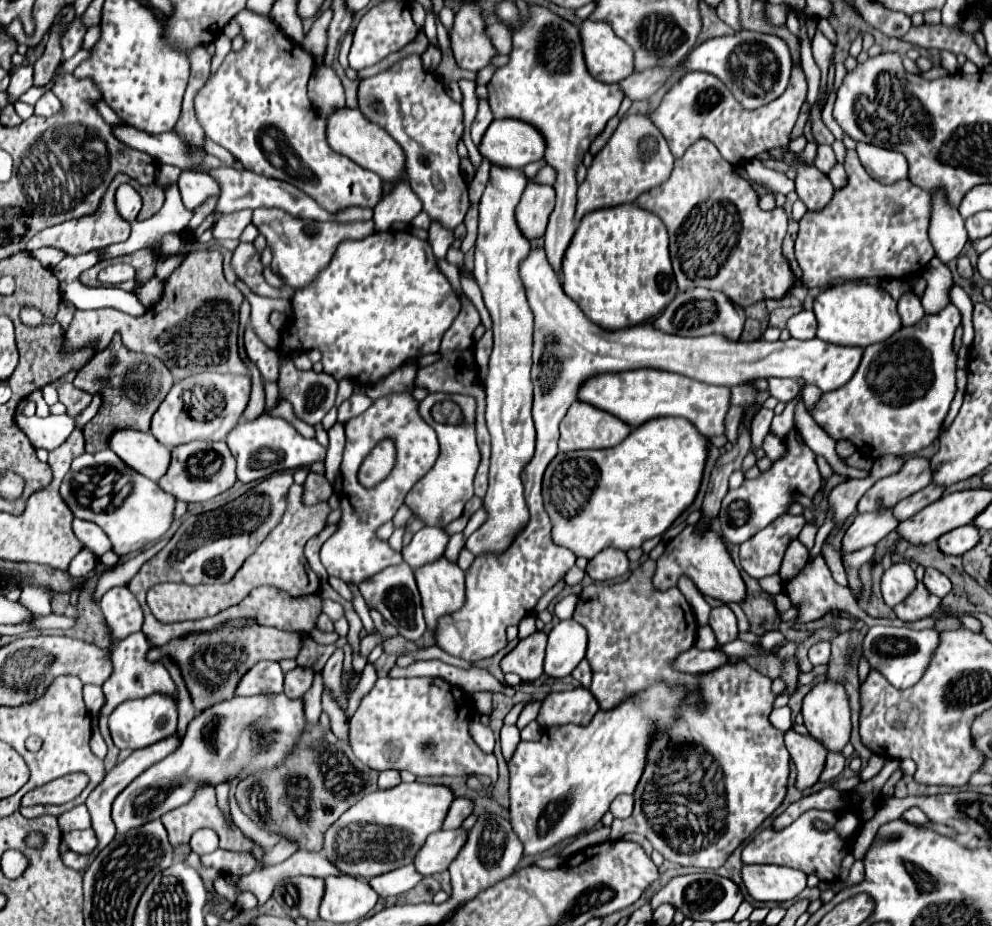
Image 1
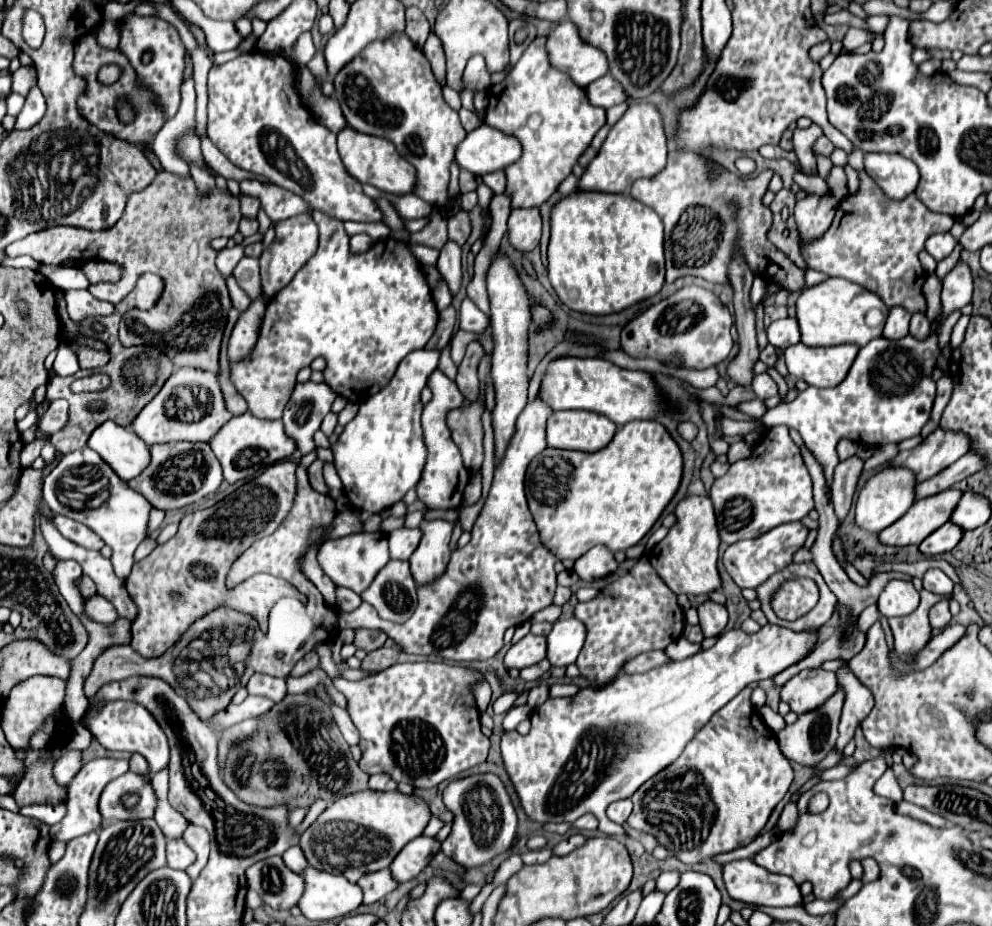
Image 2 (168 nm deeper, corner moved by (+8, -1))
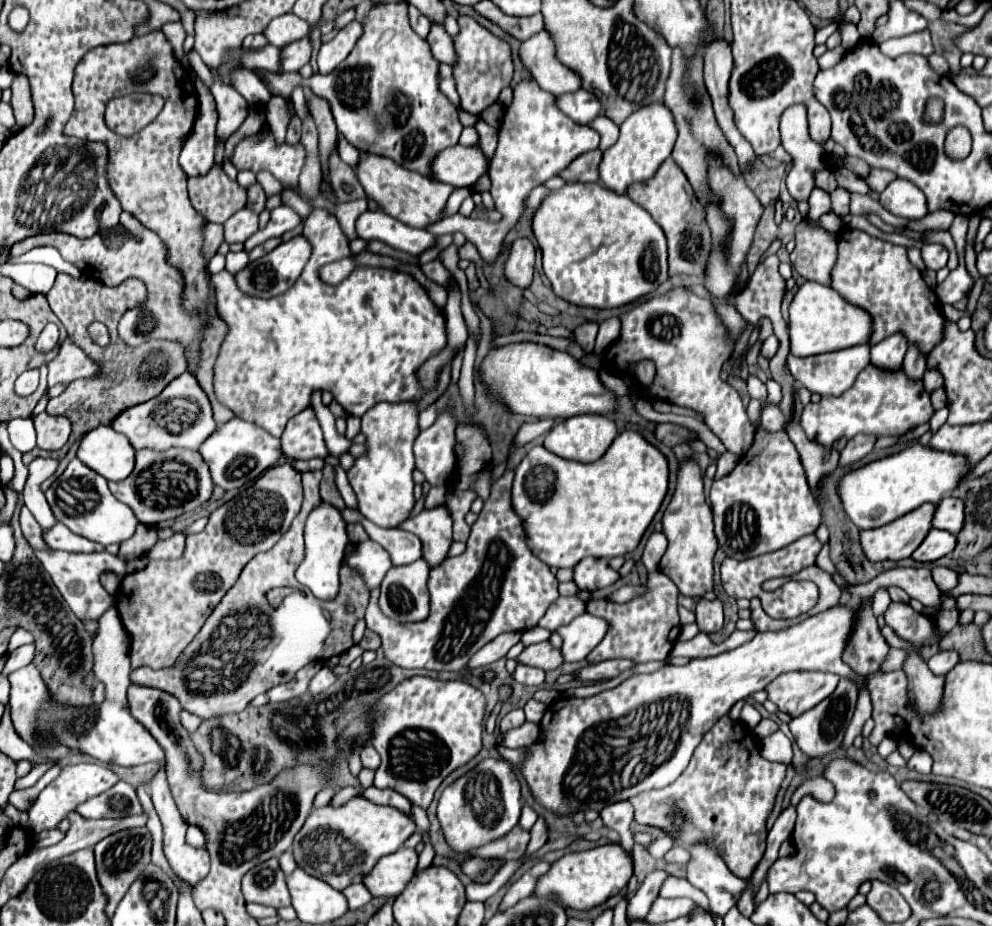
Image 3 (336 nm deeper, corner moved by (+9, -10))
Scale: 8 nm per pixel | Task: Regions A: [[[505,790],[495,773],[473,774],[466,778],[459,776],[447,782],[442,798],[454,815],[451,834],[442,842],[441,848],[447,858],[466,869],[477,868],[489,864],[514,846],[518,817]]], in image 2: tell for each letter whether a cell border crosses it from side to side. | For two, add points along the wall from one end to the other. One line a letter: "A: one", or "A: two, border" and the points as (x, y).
A: one

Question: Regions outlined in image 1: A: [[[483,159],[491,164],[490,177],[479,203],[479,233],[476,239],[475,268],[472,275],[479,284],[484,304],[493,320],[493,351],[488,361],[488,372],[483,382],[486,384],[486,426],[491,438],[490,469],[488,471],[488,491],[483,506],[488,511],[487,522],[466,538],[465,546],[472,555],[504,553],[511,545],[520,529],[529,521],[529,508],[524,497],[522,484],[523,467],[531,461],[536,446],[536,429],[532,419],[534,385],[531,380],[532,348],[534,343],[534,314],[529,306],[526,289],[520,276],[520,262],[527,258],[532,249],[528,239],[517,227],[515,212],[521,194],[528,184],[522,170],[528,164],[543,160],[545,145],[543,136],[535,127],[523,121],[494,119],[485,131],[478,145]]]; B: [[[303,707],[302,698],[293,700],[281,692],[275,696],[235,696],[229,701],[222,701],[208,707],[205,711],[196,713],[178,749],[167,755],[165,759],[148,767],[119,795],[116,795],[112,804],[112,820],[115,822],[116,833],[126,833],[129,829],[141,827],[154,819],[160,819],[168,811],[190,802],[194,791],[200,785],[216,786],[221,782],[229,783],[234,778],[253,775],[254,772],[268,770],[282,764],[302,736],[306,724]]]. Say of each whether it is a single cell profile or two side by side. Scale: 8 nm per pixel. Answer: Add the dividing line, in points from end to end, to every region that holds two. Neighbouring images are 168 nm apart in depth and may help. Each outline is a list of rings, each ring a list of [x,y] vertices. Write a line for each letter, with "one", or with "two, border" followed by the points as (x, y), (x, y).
A: two, border (492, 166), (516, 167), (521, 170)
B: one

